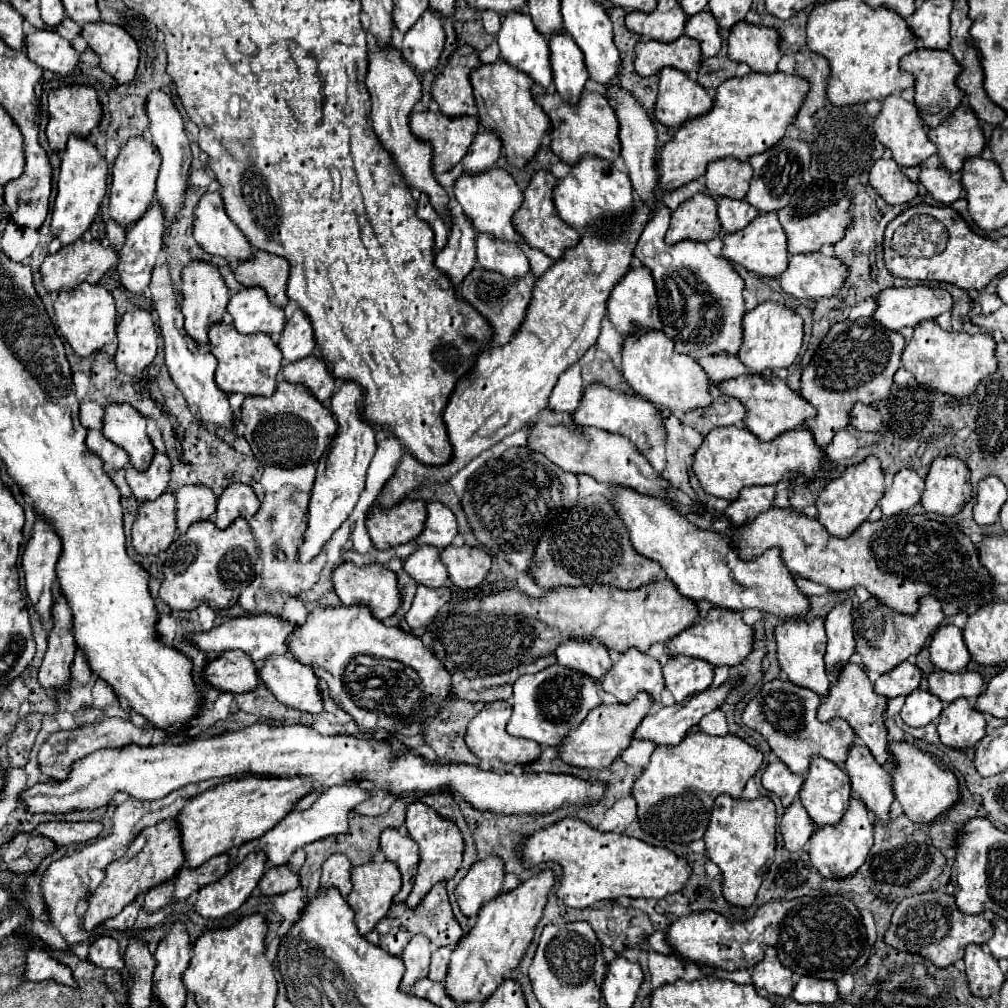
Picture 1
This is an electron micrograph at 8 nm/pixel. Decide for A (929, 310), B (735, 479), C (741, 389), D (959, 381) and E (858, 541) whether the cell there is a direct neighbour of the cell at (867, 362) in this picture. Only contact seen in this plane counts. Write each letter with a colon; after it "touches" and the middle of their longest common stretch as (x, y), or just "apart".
A: touches (883, 325)
B: touches (813, 438)
C: touches (809, 404)
D: touches (901, 353)
E: apart

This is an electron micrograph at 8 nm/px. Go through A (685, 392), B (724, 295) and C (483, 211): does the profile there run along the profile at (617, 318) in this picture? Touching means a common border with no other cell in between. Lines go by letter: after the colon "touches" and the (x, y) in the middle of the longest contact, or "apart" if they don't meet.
A: touches (642, 333)
B: touches (655, 294)
C: apart

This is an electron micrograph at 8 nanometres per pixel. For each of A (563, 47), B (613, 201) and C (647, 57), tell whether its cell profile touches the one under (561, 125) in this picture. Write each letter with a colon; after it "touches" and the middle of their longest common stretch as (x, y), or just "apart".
A: touches (568, 100)
B: touches (594, 155)
C: apart

